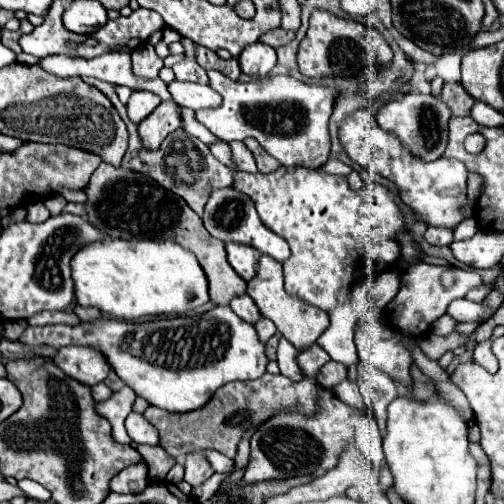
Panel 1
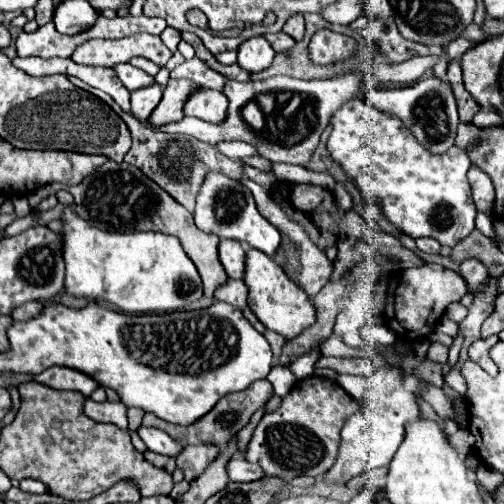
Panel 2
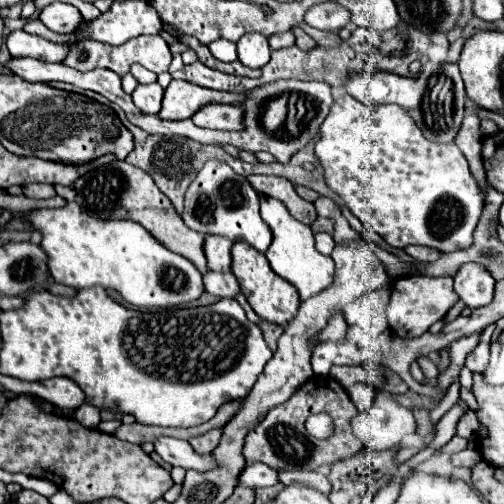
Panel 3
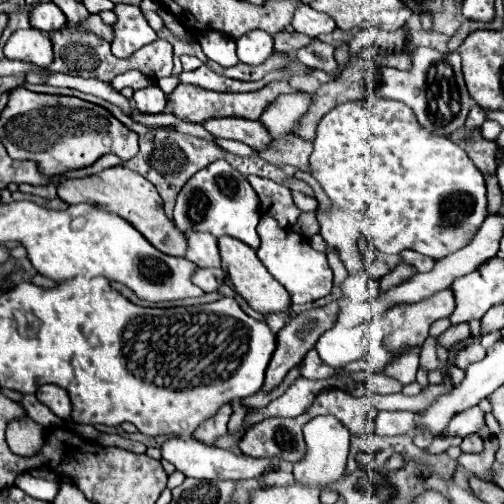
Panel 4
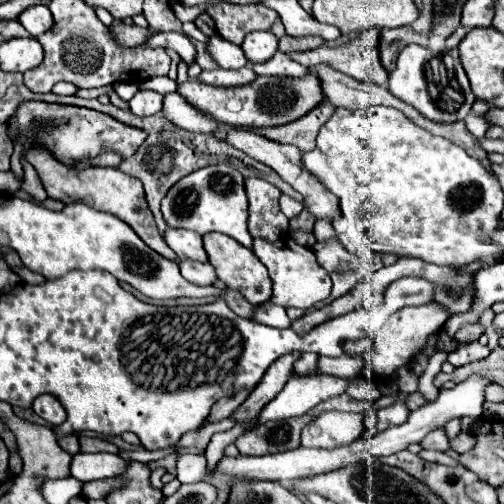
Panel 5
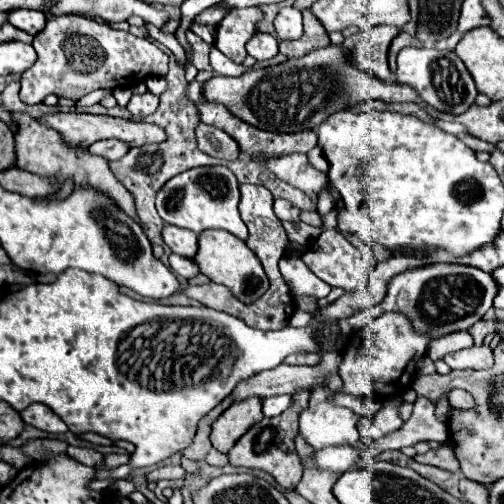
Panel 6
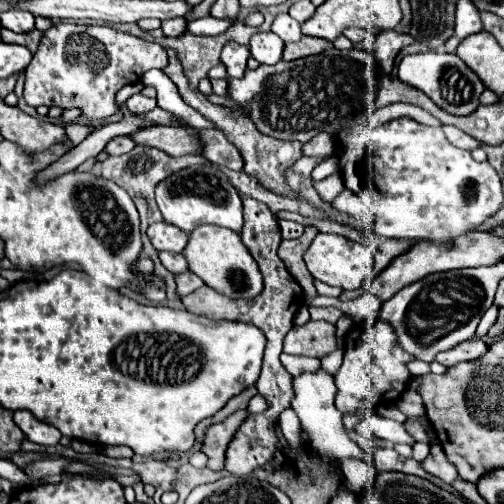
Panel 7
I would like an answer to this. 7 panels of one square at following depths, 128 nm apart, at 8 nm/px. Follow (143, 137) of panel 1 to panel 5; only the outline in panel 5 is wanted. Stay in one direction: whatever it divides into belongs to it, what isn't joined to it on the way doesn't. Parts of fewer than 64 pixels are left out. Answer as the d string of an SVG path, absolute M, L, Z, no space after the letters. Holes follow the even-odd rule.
M310 72L304 80L302 78L270 78L270 76L258 76L252 84L236 86L236 88L218 88L208 86L198 80L188 80L178 86L178 94L188 100L196 110L212 116L216 122L232 124L232 126L250 126L250 128L262 128L262 126L280 126L292 120L298 120L308 110L312 110L320 100L324 98L324 92L320 88L320 80L314 72Z

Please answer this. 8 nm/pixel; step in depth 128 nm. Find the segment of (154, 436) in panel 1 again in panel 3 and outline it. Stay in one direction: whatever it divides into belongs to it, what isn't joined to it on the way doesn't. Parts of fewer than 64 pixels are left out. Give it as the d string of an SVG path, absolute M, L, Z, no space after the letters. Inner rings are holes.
M160 436L154 440L154 450L162 456L162 460L166 460L172 466L182 466L186 470L194 468L194 470L208 470L214 468L216 462L212 460L212 456L200 456L192 450L192 446L184 440L178 438L166 438Z

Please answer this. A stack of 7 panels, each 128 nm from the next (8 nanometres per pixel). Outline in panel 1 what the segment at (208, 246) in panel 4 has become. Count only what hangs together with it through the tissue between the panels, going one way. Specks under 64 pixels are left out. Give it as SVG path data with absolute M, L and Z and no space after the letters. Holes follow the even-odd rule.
M226 244L228 262L230 266L248 282L252 276L256 276L256 264L262 254L258 254L254 248L248 248L246 244Z

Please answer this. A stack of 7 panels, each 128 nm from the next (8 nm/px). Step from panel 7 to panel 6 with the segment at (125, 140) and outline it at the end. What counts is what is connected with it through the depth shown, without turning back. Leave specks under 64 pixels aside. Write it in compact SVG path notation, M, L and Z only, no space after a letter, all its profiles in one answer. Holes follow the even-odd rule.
M100 140L100 142L94 142L94 144L88 148L90 154L102 156L102 158L106 158L108 162L120 160L128 150L130 150L128 144L124 144L124 142L120 142L120 140Z

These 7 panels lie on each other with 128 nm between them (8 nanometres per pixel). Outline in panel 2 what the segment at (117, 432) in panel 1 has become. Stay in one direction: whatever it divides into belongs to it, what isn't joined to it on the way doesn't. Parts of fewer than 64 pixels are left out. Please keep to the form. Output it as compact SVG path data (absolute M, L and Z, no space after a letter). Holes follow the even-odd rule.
M86 400L84 404L86 408L86 416L92 418L96 422L112 422L122 430L128 430L128 420L126 420L126 406L122 404L122 400L118 402L94 402L94 400Z

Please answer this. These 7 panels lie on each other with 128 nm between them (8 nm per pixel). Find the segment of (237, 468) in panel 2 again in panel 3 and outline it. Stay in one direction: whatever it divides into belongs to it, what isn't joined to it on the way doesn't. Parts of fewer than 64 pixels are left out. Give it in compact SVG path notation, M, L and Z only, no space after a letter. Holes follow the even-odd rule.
M252 462L244 466L244 472L240 472L240 484L248 488L260 488L260 486L274 486L278 482L278 472L262 462Z

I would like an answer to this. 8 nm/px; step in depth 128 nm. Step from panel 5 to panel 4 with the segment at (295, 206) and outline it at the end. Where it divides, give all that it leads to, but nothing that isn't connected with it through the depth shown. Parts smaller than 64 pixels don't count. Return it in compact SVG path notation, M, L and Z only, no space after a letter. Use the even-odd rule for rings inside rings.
M292 192L294 196L294 204L302 210L302 212L314 212L318 208L318 202L314 196L306 196L302 192Z

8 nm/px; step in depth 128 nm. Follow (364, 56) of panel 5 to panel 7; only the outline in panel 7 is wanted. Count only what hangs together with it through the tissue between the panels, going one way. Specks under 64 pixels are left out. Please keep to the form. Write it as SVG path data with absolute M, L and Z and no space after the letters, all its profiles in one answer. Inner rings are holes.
M382 30L376 36L376 44L374 44L372 54L376 56L382 70L386 74L390 74L394 58L400 52L400 48L404 48L406 44L412 44L412 42L414 42L414 38L410 34L402 34L402 32L396 32L396 30Z

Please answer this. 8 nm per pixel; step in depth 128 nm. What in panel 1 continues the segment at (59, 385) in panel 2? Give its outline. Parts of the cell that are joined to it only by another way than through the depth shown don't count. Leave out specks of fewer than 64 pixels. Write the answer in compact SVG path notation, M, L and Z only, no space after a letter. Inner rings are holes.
M64 346L54 356L54 362L74 380L94 386L102 382L110 368L104 356L98 356L98 348L92 346Z

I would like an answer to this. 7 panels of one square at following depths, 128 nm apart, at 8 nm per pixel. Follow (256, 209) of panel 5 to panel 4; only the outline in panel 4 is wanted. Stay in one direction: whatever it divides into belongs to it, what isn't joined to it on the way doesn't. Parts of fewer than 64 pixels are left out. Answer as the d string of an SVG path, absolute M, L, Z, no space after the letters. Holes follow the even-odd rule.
M248 176L248 182L252 184L260 198L262 212L274 214L282 228L292 228L296 224L302 210L294 204L292 192L286 186L260 176Z

